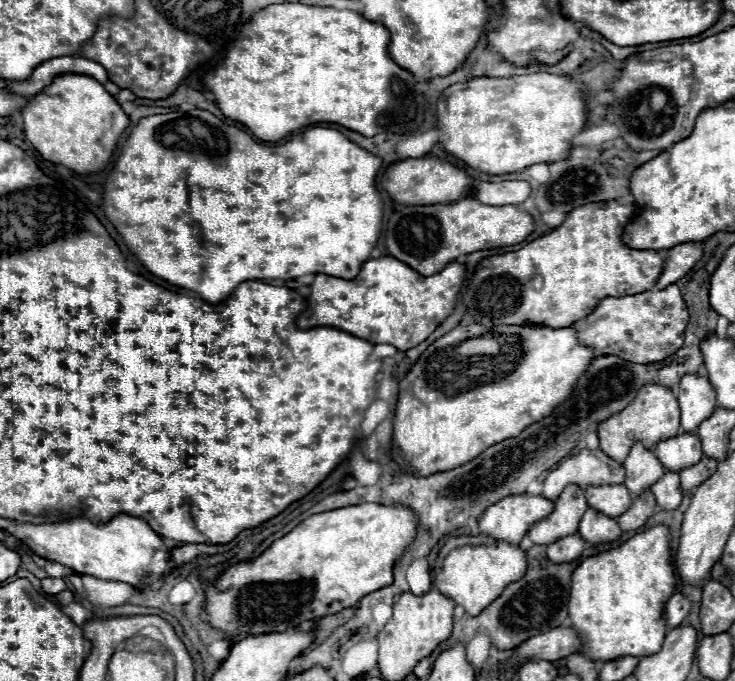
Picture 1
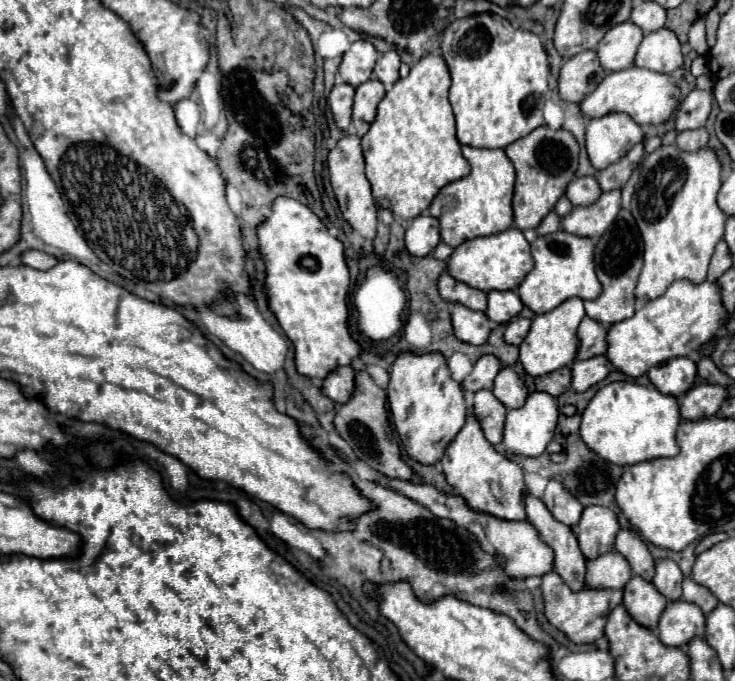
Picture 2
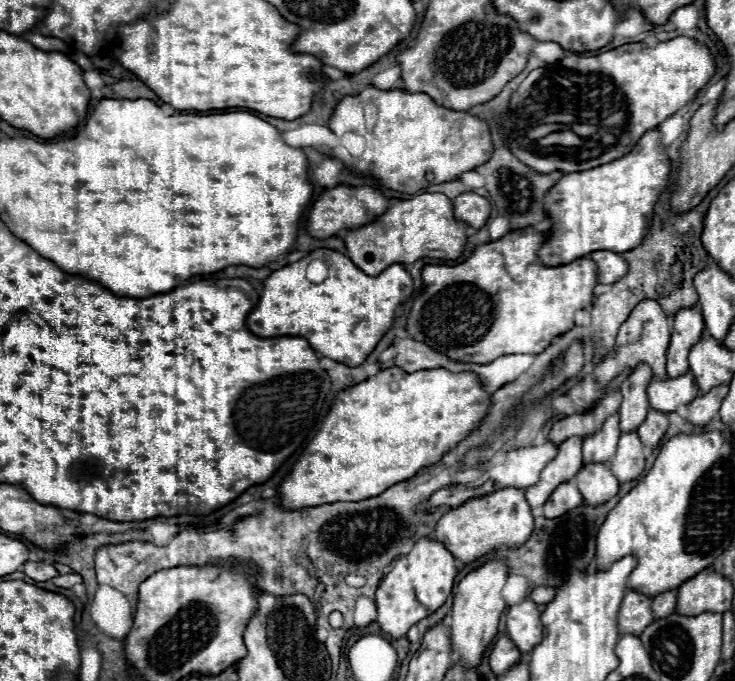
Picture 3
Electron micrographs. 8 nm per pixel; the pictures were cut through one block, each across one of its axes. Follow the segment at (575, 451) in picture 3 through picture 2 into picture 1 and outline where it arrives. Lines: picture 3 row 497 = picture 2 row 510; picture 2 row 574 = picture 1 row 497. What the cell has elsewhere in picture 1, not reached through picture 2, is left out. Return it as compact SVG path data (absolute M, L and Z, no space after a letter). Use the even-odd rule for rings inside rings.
M568 486L554 504L554 512L542 522L534 524L528 532L528 538L536 546L548 546L552 540L560 540L560 536L570 536L578 532L580 516L586 512L588 504L584 498L584 490L578 486Z

